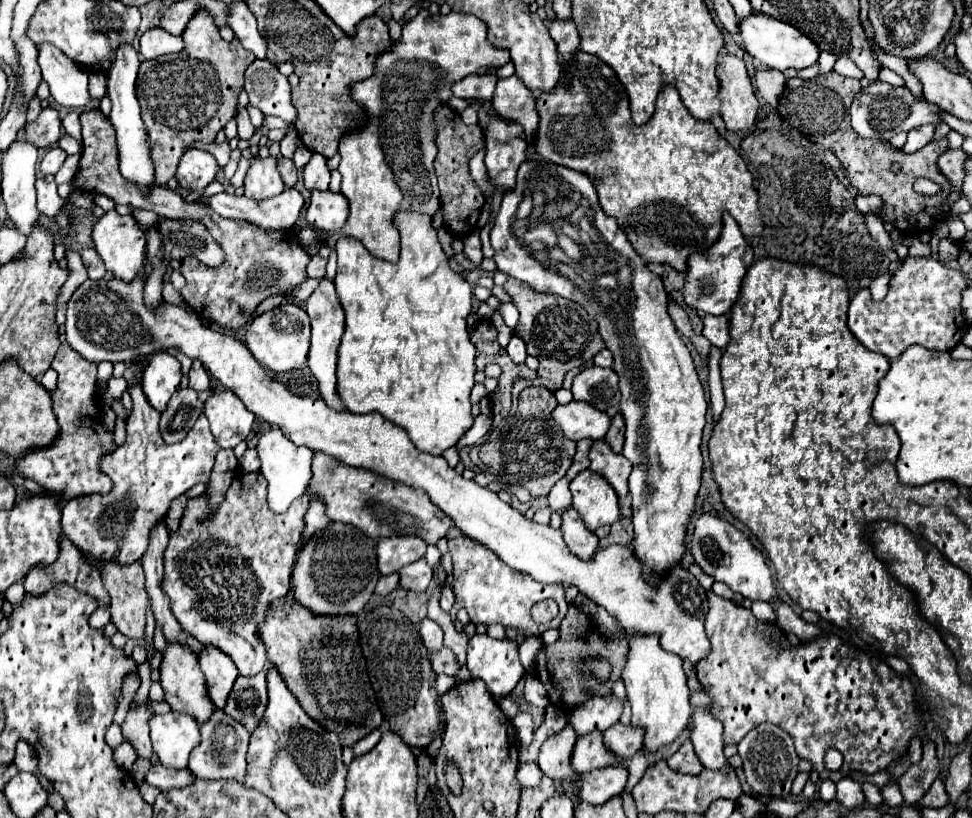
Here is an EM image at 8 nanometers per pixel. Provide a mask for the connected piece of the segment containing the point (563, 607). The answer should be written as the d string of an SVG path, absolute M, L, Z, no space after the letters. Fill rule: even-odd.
M453 538L449 540L449 554L453 558L453 590L457 596L457 602L461 608L467 610L473 624L503 624L513 630L521 630L521 634L527 636L539 636L545 626L539 626L531 620L531 606L545 598L555 598L559 602L559 616L555 618L555 626L565 618L567 614L567 600L565 600L565 588L561 584L547 584L535 582L529 574L511 570L495 552L487 550L485 546L471 542L469 538Z

